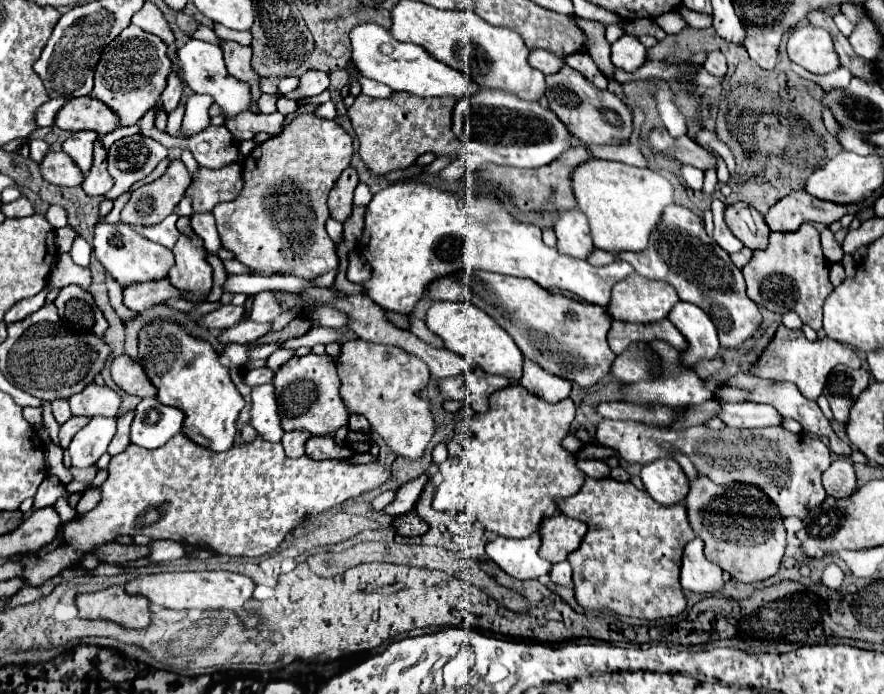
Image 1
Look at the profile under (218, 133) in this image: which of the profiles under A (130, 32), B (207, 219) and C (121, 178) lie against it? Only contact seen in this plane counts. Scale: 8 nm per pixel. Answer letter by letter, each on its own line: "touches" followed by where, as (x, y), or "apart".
A: touches (147, 111)
B: apart
C: touches (155, 139)

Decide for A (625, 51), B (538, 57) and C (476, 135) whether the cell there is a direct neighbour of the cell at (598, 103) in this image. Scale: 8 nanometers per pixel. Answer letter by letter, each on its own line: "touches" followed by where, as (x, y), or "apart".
A: apart
B: touches (557, 71)
C: touches (561, 121)

